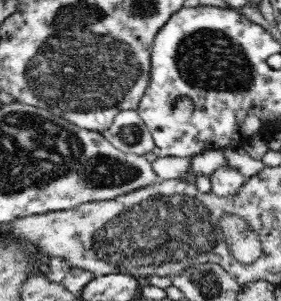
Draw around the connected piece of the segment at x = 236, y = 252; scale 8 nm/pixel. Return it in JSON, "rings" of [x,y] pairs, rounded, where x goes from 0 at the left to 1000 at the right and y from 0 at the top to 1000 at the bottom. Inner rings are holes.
{"rings":[[[797,714],[776,744],[829,860],[865,877],[922,864],[936,837],[936,807],[879,734],[843,714]]]}

